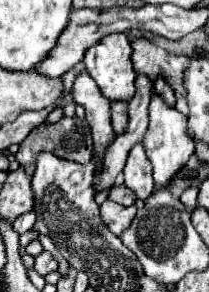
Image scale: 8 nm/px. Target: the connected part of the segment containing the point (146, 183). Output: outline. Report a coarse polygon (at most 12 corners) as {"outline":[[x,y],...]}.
{"outline":[[142,145],[124,165],[126,187],[150,197],[154,181]]}

